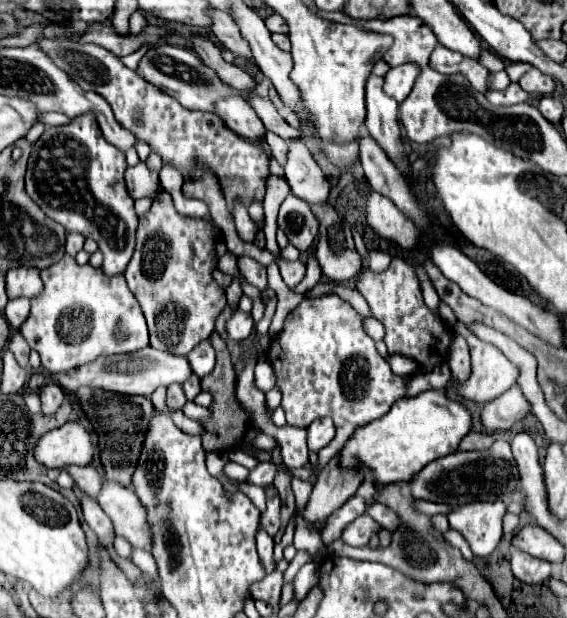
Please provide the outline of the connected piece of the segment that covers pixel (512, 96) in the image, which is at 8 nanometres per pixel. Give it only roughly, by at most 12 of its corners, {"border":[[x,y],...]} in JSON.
{"border":[[517,82],[505,90],[489,90],[485,96],[497,106],[513,106],[541,94],[523,92]]}

